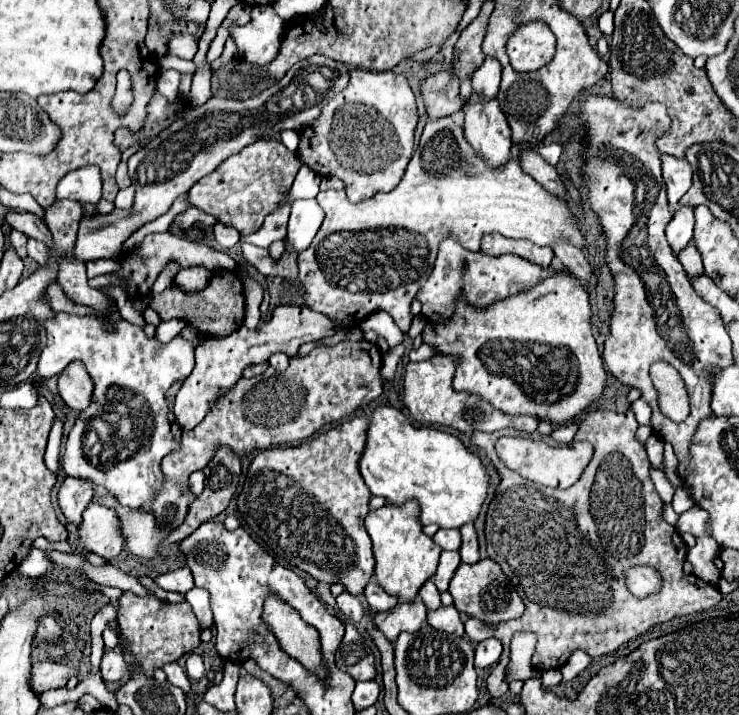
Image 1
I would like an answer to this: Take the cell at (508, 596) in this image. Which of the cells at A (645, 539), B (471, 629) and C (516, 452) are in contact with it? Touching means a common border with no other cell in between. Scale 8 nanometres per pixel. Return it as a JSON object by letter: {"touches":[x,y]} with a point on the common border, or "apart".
{"A":{"touches":[514,591]},"B":{"touches":[475,617]},"C":"apart"}

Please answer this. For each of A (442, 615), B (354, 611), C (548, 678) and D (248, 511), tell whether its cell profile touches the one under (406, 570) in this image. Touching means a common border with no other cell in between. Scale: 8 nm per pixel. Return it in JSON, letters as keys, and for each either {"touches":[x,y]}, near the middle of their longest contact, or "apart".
{"A":"apart","B":"apart","C":"apart","D":{"touches":[371,543]}}

